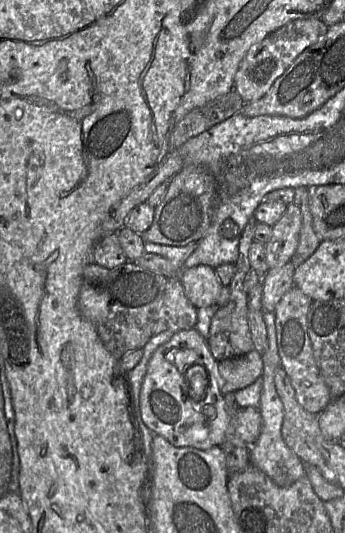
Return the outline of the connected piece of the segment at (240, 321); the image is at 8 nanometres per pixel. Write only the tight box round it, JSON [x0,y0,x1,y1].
[207,216,257,361]

